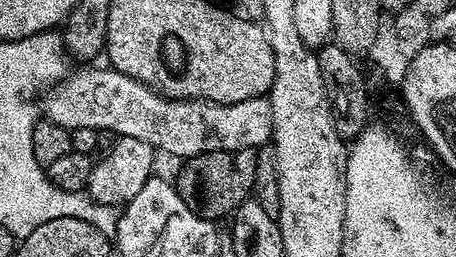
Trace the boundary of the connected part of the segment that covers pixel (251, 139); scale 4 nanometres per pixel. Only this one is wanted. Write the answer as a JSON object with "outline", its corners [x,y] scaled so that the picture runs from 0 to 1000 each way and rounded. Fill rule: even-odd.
{"outline":[[[232,253],[206,261],[200,276],[171,276],[164,292],[162,280],[147,288],[134,323],[116,327],[90,385],[90,444],[151,514],[167,502],[243,506],[261,533],[325,549],[340,591],[384,603],[390,626],[458,588],[524,588],[546,572],[575,580],[601,537],[590,381],[524,401],[366,385],[307,315]]]}

